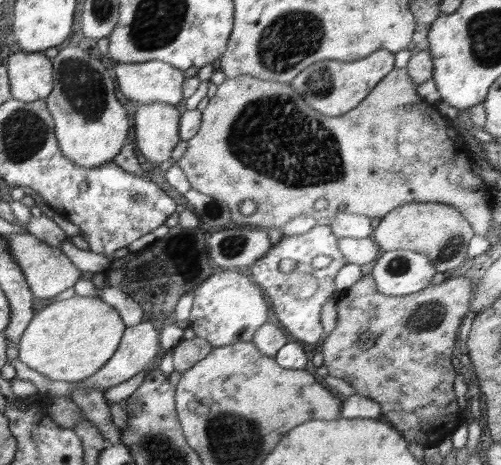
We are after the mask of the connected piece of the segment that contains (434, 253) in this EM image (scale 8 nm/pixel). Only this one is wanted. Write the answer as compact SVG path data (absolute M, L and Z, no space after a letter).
M411 202L380 218L371 238L385 251L410 249L422 253L431 260L437 273L453 274L457 267L466 268L466 253L474 234L471 224L456 207L437 202Z

